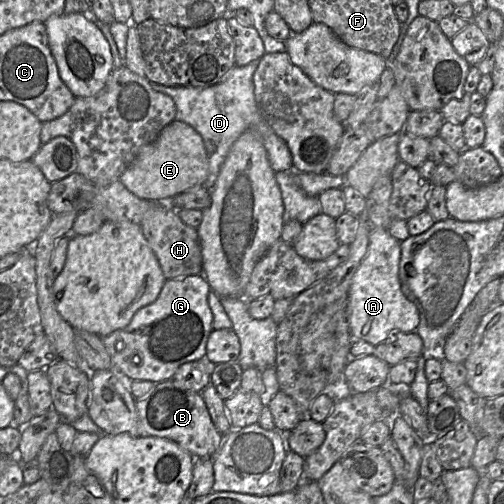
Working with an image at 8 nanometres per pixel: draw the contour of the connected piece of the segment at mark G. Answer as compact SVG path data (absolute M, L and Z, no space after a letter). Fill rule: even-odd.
M202 273L167 279L157 299L139 309L125 328L102 337L103 344L111 358L112 369L131 380L146 379L159 383L172 379L182 364L206 357L207 341L213 330L213 314L208 304L210 291L211 287Z

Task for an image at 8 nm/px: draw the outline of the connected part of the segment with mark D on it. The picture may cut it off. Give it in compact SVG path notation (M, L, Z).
M259 60L245 66L234 66L221 80L210 87L169 87L150 82L153 90L170 96L176 105L175 120L187 123L202 137L209 161L209 172L203 187L211 190L219 171L238 137L247 130L260 136L272 169L275 172L294 171L291 152L263 118L254 96L253 75Z

